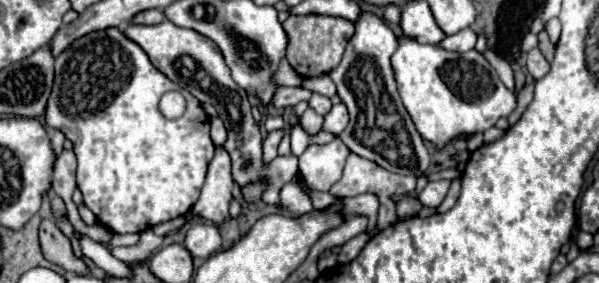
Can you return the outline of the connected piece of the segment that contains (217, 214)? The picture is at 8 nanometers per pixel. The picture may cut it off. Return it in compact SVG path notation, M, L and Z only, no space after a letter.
M216 146L214 158L208 164L206 182L202 186L198 202L190 208L196 216L222 224L228 218L228 204L232 200L232 174L230 174L230 156L226 150Z

